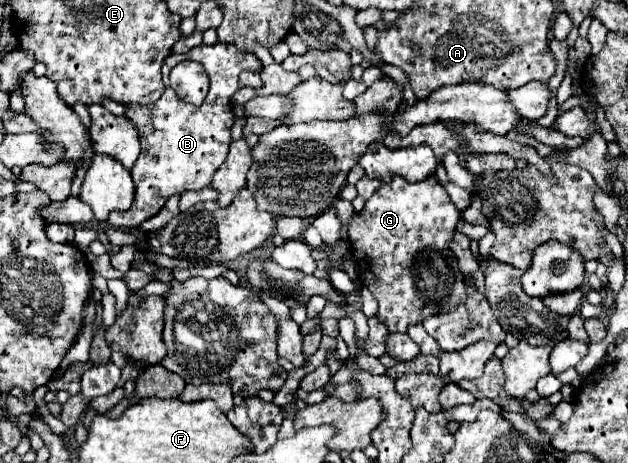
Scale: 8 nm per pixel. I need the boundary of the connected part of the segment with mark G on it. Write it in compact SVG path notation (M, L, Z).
M394 175L391 183L383 183L383 187L373 193L361 213L353 215L349 241L353 261L357 261L359 267L359 285L375 295L379 301L377 317L391 333L407 333L411 325L419 325L433 315L445 315L465 303L465 277L459 267L453 265L455 259L449 249L457 221L459 211L449 201L447 191L433 177L419 183L407 183L403 177Z

